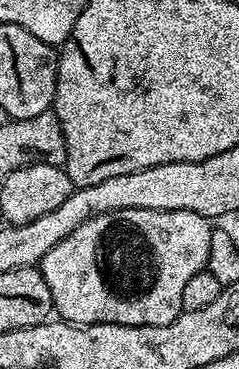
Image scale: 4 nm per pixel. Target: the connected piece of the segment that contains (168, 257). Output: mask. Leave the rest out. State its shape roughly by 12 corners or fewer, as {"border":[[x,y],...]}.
{"border":[[92,215],[41,259],[67,323],[167,325],[210,220]]}

